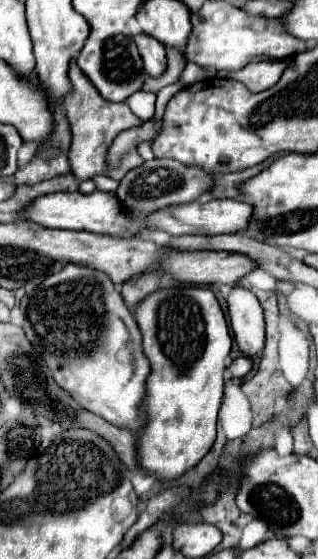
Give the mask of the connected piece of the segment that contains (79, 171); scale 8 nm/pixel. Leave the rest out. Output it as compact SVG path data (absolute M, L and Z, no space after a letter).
M75 59L69 65L69 81L73 85L71 93L63 99L63 109L67 113L69 125L71 125L71 133L73 133L73 143L71 143L71 151L69 151L69 163L71 163L71 171L79 181L91 179L93 175L109 175L113 179L121 179L129 169L139 167L143 163L143 159L137 155L137 151L129 151L125 155L125 159L121 161L119 167L109 169L105 163L105 153L111 145L111 141L125 129L137 127L141 125L141 119L135 117L131 113L131 109L125 103L107 103L107 99L103 99L99 95L99 91L95 91L93 83L83 75L83 71L77 67Z

